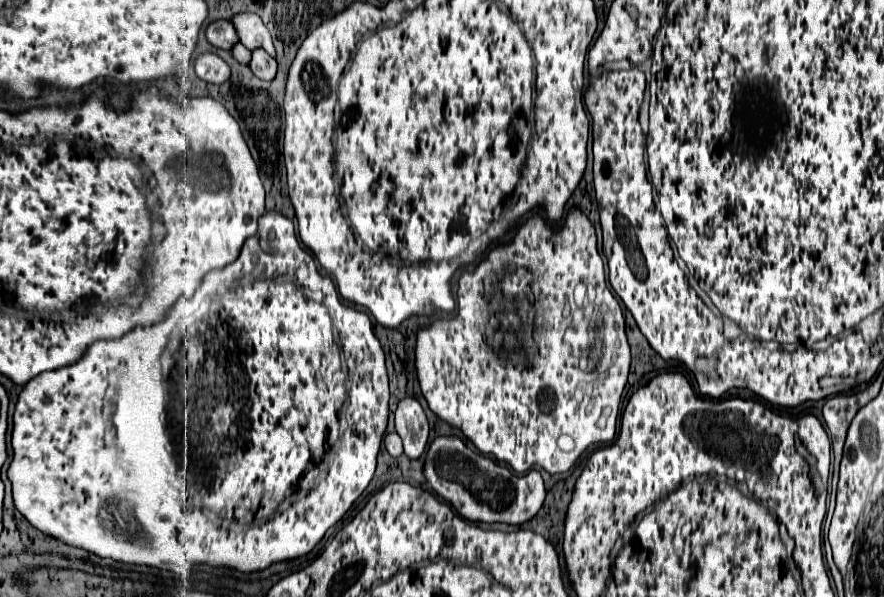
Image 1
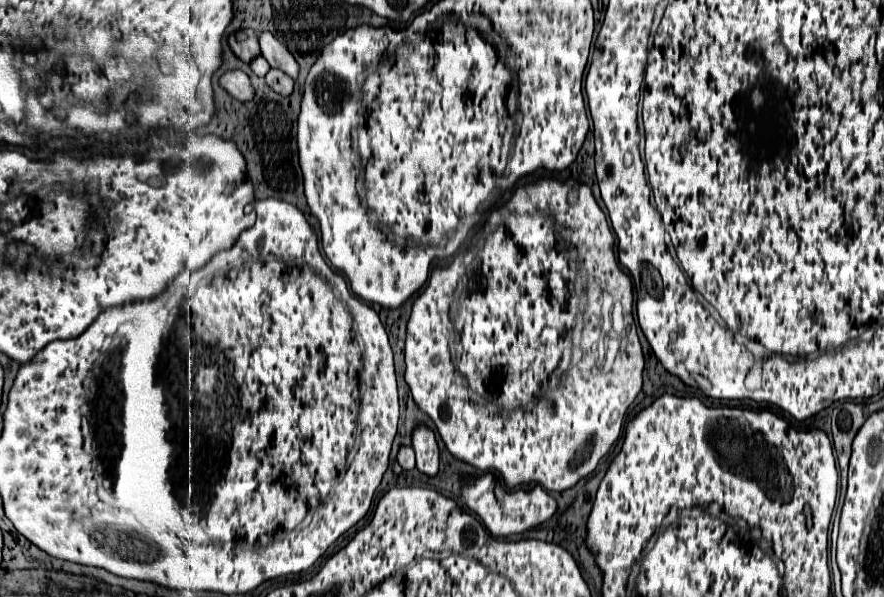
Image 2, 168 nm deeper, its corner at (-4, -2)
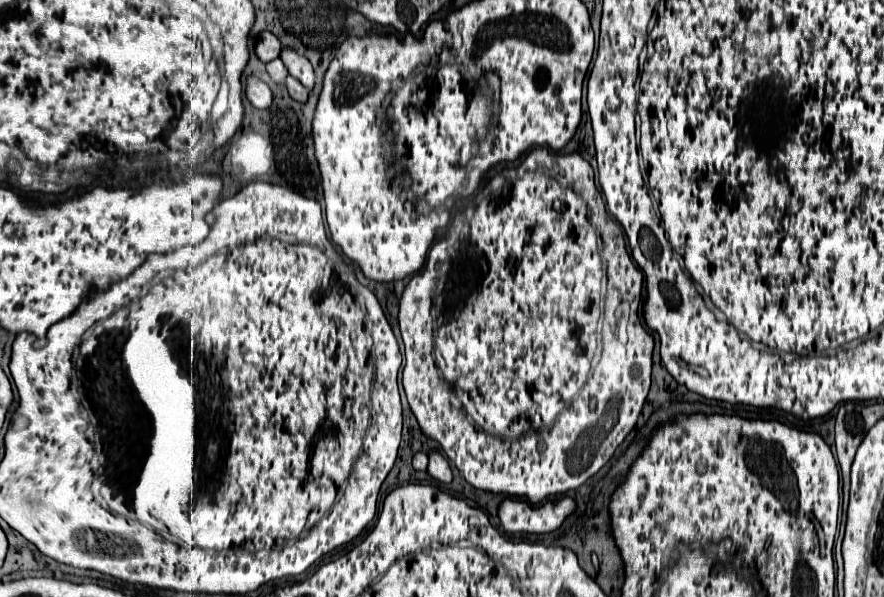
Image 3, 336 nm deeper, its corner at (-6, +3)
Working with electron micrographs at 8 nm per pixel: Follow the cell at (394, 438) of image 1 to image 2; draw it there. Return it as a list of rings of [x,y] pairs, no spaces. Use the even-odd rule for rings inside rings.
[[[401,447],[399,453],[397,453],[397,463],[403,467],[403,469],[413,469],[415,467],[415,453],[411,447]]]

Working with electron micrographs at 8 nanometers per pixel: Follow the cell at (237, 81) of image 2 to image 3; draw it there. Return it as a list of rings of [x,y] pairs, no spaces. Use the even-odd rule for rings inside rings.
[[[255,76],[247,78],[247,98],[255,108],[267,110],[273,104],[273,92],[269,90],[269,86],[265,82],[261,82]]]

